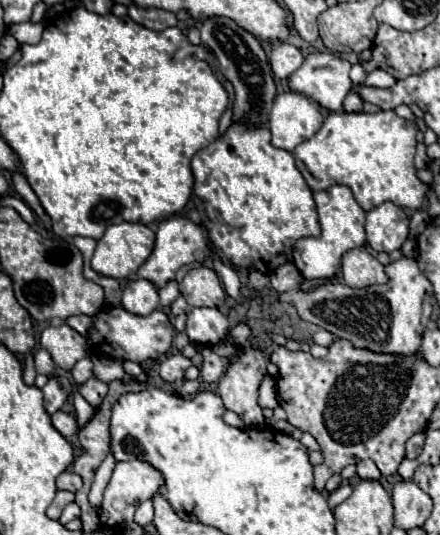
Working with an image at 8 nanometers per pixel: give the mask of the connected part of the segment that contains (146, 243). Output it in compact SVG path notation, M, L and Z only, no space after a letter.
M123 222L119 225L111 225L105 235L97 241L97 249L91 259L93 271L105 277L113 279L127 279L131 273L135 273L145 259L151 255L155 243L155 233L147 225L137 225L137 223Z

